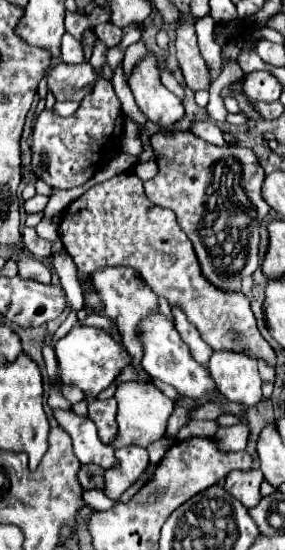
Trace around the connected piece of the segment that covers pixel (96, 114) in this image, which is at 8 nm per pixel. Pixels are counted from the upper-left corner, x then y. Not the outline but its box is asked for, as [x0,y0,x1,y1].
[32,77,124,189]

